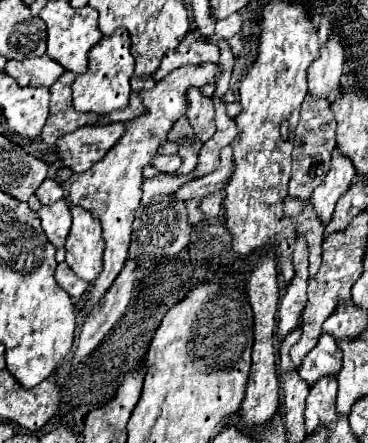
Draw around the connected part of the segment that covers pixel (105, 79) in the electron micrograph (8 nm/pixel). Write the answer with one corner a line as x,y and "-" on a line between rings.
118,29
116,33
102,37
90,53
88,53
88,71
78,75
72,85
74,109
84,113
92,111
96,115
108,115
112,111
120,111
128,105
130,97
130,77
134,73
134,57
130,55
130,37
126,29

